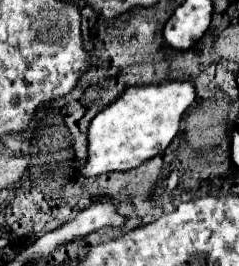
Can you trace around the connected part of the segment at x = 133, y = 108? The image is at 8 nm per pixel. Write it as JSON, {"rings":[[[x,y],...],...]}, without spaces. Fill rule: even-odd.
{"rings":[[[163,82],[151,86],[131,86],[123,92],[119,102],[101,110],[89,128],[89,158],[81,170],[83,176],[99,176],[107,172],[125,172],[137,168],[145,160],[161,154],[175,134],[183,112],[195,100],[193,82]]]}

